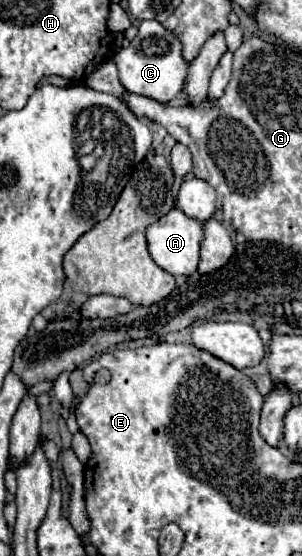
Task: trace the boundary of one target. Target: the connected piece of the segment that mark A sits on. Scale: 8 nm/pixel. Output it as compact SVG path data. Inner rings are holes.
M174 207L146 229L146 241L148 241L148 251L158 267L162 267L172 275L192 275L200 259L198 251L202 241L202 223L184 215Z

